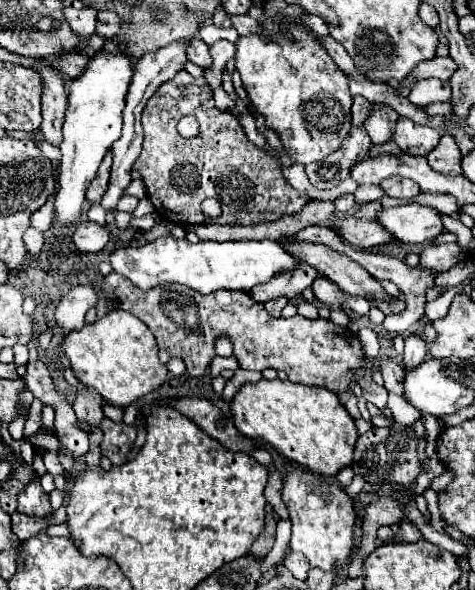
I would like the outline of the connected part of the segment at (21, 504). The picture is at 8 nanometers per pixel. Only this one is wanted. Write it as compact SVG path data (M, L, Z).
M33 478L19 494L17 494L17 512L35 518L51 518L53 508L49 504L49 494L41 488L39 478Z

